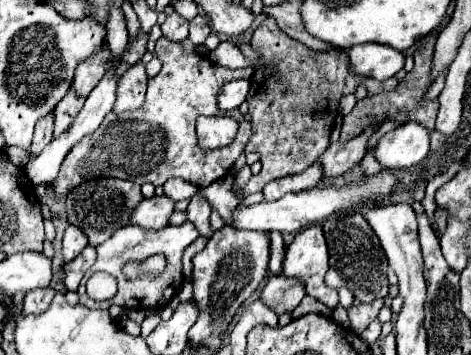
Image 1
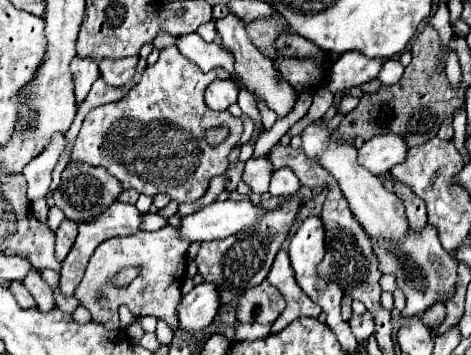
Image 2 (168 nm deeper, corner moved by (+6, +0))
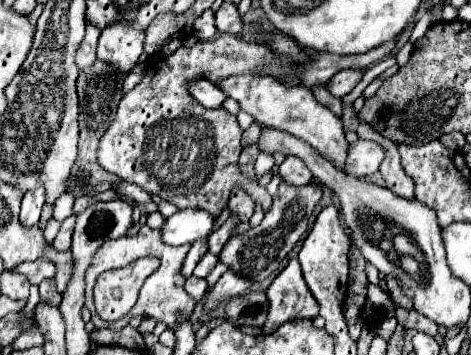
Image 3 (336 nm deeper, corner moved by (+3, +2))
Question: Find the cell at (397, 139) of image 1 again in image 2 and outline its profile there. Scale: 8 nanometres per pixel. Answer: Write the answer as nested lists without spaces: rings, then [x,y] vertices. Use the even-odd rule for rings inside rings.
[[[374,136],[362,144],[358,150],[358,164],[368,172],[380,176],[390,172],[394,164],[400,164],[406,158],[406,142],[400,136]]]

